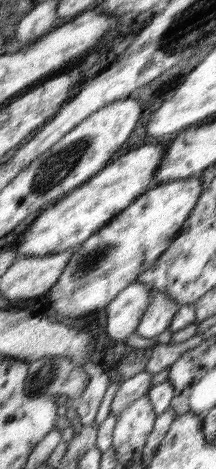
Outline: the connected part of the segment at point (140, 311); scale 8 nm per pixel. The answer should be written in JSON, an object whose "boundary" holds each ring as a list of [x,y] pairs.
{"boundary":[[[139,281],[125,287],[106,307],[106,331],[112,341],[123,342],[136,332],[138,324],[150,304],[151,287]]]}

